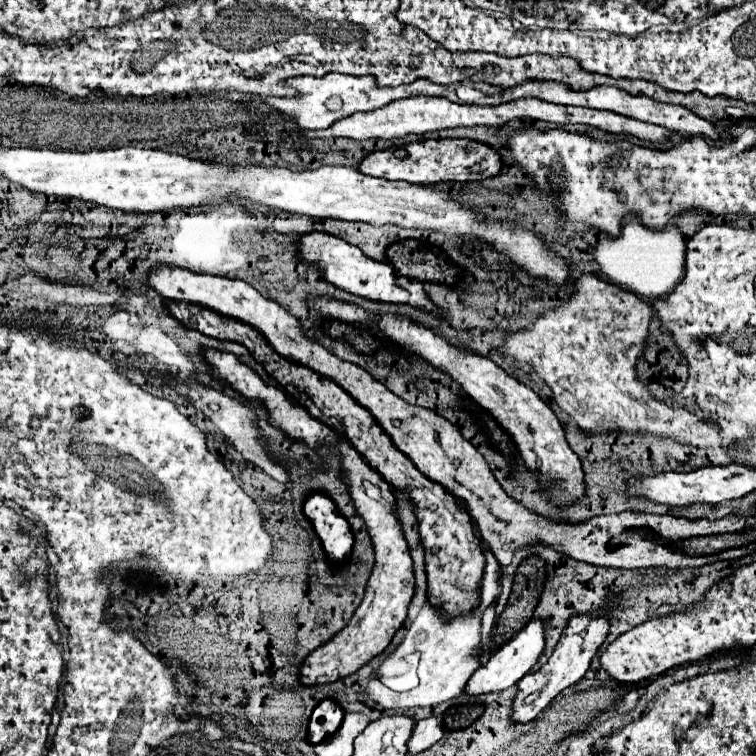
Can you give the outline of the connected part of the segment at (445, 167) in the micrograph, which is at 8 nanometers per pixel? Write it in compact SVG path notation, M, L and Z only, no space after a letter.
M424 140L410 142L400 148L386 148L370 152L358 164L358 170L368 176L378 176L386 180L406 180L412 184L436 184L436 182L470 182L488 178L500 170L500 156L486 144L474 140Z

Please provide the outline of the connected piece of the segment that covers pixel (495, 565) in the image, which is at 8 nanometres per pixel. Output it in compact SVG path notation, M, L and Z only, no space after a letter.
M472 520L474 536L480 540L486 566L484 576L478 588L478 606L462 616L448 616L442 608L436 608L430 600L424 602L420 614L412 622L412 628L408 630L404 642L380 664L376 678L366 688L370 698L378 704L382 704L384 710L396 708L396 710L408 710L416 706L436 706L440 702L446 702L466 688L472 674L480 668L480 630L482 630L482 614L500 598L502 586L502 568L496 556L490 552L484 538L480 538L480 528Z

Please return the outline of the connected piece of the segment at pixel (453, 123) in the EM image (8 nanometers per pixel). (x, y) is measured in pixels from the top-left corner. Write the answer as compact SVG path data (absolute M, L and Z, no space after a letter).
M412 96L412 98L402 98L394 100L380 110L364 112L364 114L352 114L348 118L342 118L340 122L332 124L326 130L318 132L302 132L304 138L354 138L354 140L366 140L366 138L402 138L406 134L424 134L424 132L436 132L444 128L456 128L456 126L500 126L508 120L514 118L528 118L528 120L546 120L546 122L556 122L556 124L590 124L594 128L614 132L614 134L632 134L640 140L650 140L650 142L664 142L670 138L674 132L664 130L656 124L640 122L634 118L624 118L622 114L608 112L608 110L594 110L594 108L582 108L582 106L562 106L562 104L552 104L536 98L520 98L512 102L504 102L500 106L476 106L476 104L456 104L446 98L432 98L432 96Z

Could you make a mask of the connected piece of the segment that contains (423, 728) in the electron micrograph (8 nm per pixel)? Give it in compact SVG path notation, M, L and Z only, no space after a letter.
M428 716L416 722L416 730L412 732L412 742L408 742L410 754L418 754L432 744L436 744L444 736L444 724L438 716Z

